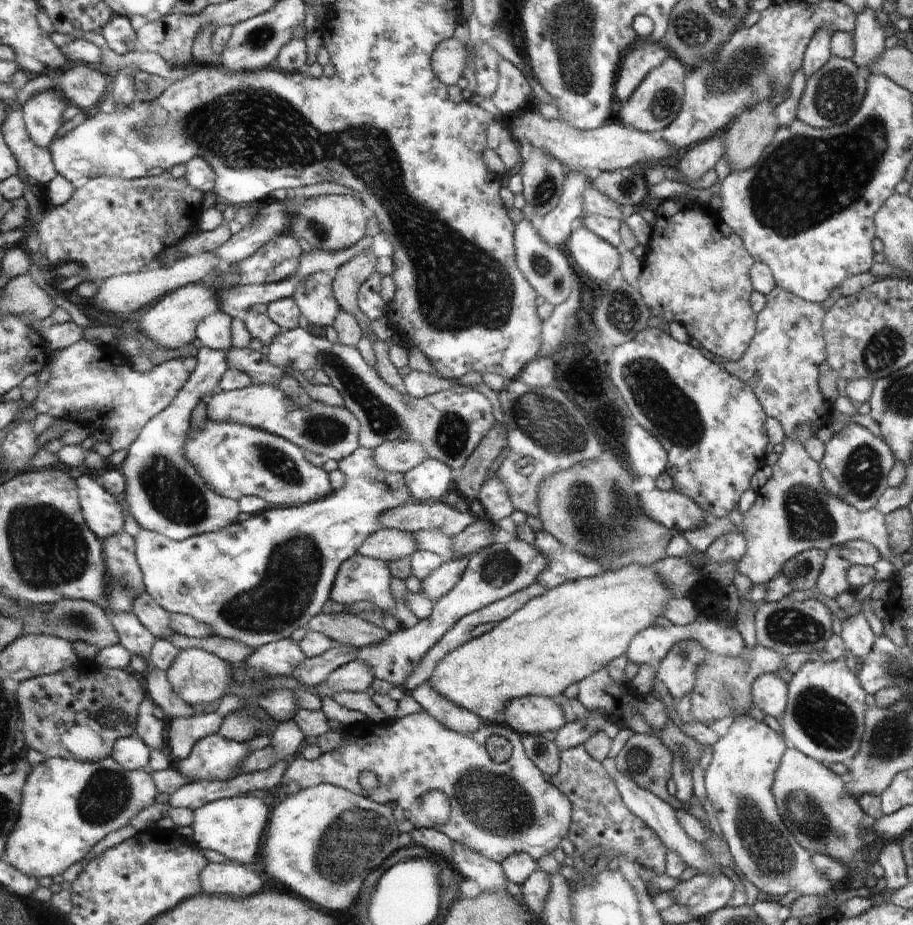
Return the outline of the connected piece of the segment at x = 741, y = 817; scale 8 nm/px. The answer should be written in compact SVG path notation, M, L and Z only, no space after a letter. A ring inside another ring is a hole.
M750 714L738 715L724 736L713 744L713 756L705 770L706 794L712 802L722 833L726 836L730 852L734 856L736 872L746 878L746 883L755 891L766 892L775 900L788 892L805 894L832 894L832 883L813 867L812 854L794 838L777 811L772 787L776 769L787 749L785 739L778 735L767 723L758 721Z

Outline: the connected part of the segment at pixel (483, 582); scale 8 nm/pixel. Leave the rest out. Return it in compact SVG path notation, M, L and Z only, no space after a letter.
M519 538L511 543L493 542L468 558L468 568L463 579L448 595L437 600L428 618L419 621L412 628L389 633L384 640L355 650L355 659L370 667L374 679L380 678L382 682L402 688L403 680L414 670L420 659L462 617L529 587L536 582L538 575L548 564L542 552Z

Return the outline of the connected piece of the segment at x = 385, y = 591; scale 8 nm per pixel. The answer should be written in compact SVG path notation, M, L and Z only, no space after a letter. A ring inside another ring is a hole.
M356 554L341 564L330 598L344 606L360 601L374 603L394 615L396 605L390 590L392 577L383 560Z

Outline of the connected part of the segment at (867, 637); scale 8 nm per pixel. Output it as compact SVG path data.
M858 611L843 621L841 637L850 656L862 659L873 649L876 636L864 613Z

